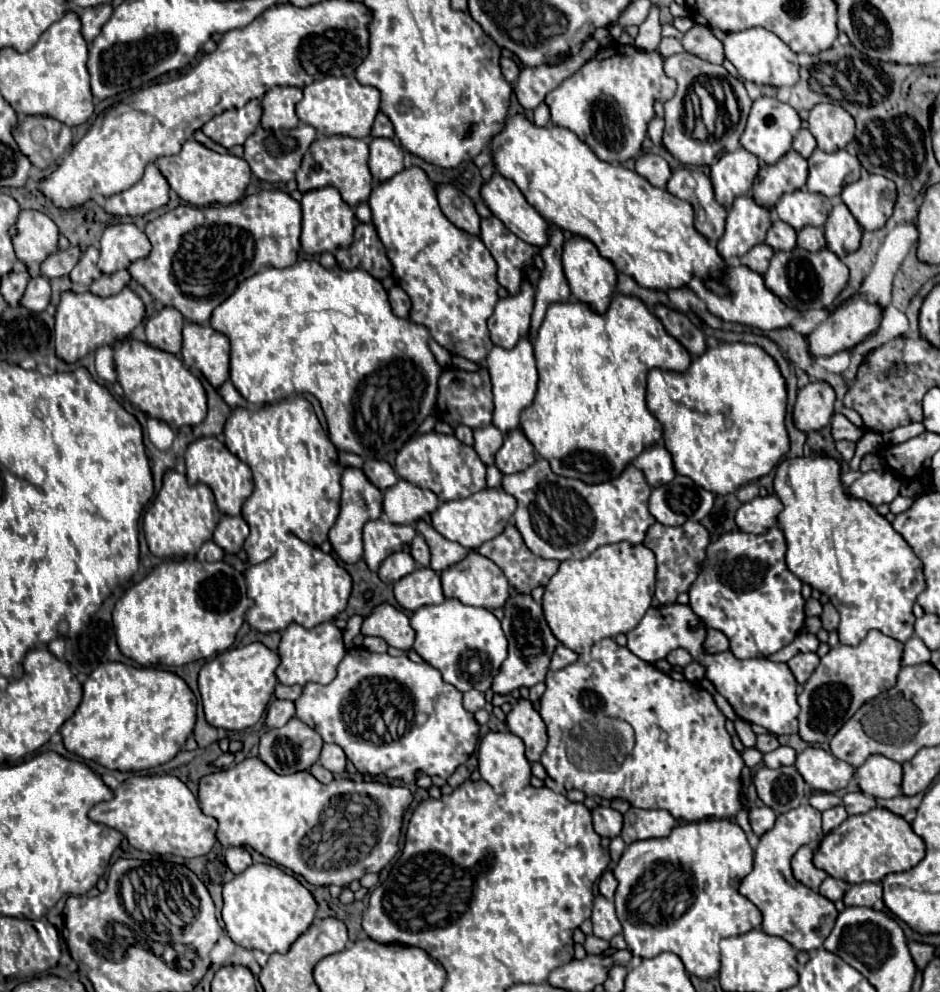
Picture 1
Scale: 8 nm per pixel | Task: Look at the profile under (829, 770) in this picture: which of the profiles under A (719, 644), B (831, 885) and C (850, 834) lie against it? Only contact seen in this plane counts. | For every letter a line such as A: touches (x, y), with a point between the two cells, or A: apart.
A: apart
B: apart
C: apart

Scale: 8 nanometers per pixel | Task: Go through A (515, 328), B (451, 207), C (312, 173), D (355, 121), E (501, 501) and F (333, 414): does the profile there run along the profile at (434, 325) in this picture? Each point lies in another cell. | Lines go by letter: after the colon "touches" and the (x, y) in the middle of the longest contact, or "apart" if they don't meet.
A: touches (487, 324)
B: touches (448, 218)
C: touches (370, 191)
D: apart
E: apart
F: touches (420, 324)

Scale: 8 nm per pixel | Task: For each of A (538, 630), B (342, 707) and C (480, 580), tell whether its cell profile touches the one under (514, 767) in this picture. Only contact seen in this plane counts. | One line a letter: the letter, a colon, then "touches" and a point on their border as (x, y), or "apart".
A: apart
B: touches (477, 746)
C: apart

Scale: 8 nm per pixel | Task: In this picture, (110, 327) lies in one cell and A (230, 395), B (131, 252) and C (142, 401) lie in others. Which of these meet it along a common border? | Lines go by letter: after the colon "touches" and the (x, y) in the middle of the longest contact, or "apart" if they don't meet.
A: apart
B: apart
C: touches (121, 340)

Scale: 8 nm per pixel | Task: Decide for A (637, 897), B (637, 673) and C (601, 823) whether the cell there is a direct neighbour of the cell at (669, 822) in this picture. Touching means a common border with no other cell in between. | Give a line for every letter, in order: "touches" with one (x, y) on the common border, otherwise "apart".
A: touches (654, 837)
B: touches (658, 809)
C: touches (622, 825)

